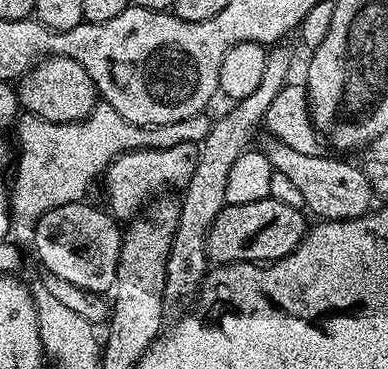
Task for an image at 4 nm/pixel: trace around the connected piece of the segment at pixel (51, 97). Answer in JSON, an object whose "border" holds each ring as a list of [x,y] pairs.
{"border":[[[50,55],[41,63],[36,63],[32,70],[21,76],[16,88],[17,102],[28,114],[52,123],[78,123],[92,115],[99,102],[97,87],[87,69],[83,69],[79,61],[71,61],[71,57],[62,55]]]}

